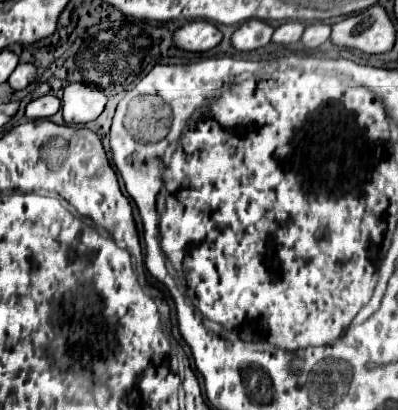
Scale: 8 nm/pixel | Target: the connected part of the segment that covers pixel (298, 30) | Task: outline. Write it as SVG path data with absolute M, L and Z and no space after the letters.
M285 22L279 26L273 34L273 42L277 44L293 44L297 42L305 32L305 22Z

